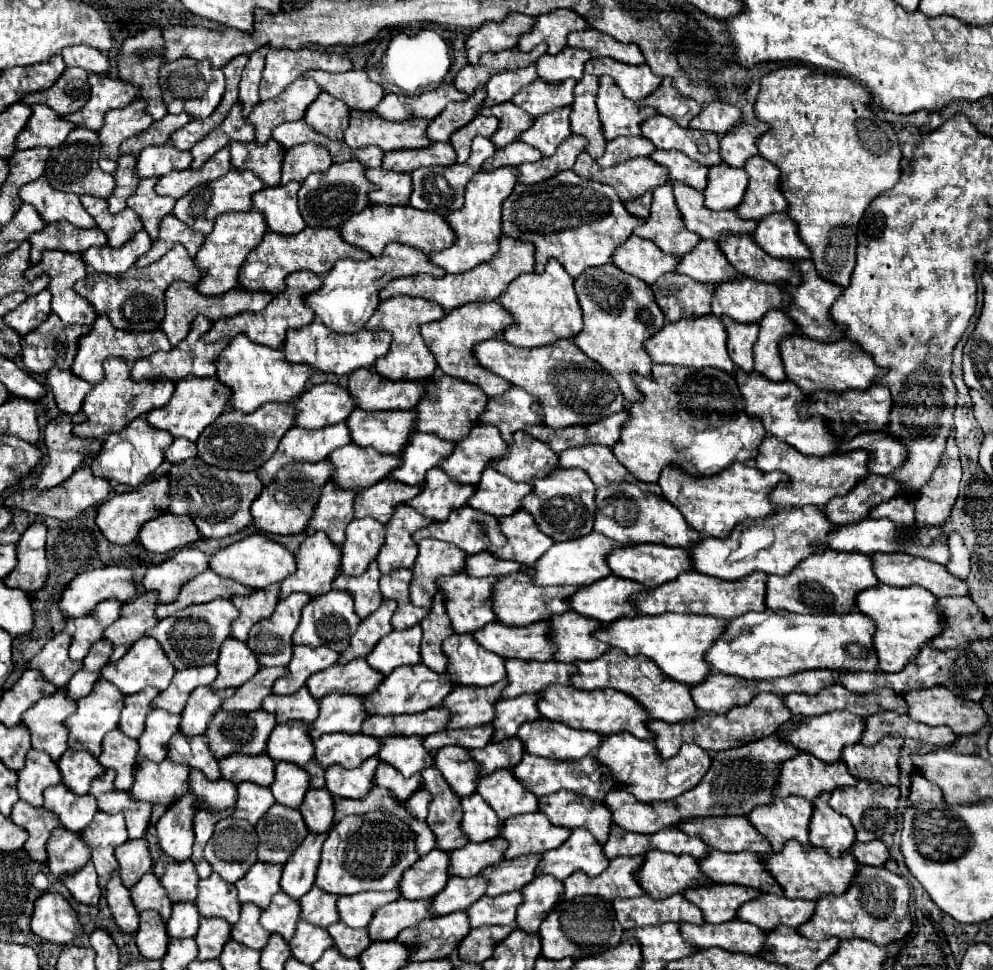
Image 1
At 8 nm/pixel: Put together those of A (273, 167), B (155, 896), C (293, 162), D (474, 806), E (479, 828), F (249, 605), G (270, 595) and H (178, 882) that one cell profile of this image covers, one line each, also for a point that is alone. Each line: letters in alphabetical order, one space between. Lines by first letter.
A
B
C
D E
F G
H

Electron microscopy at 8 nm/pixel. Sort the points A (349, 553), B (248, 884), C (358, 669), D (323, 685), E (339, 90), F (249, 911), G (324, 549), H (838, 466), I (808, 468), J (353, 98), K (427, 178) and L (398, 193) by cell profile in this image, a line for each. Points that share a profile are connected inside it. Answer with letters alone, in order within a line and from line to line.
A
B
C D
E J
F
G
H I
K
L

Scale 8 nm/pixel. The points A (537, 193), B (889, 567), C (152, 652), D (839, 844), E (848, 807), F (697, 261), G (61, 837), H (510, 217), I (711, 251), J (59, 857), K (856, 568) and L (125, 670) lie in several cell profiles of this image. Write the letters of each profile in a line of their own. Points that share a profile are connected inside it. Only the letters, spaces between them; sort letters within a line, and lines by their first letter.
A H
B
C L
D
E
F I
G J
K

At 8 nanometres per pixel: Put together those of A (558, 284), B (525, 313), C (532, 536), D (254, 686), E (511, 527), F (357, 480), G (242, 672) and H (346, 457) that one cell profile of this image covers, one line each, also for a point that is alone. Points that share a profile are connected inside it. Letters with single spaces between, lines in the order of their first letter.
A B
C E
D
F H
G

